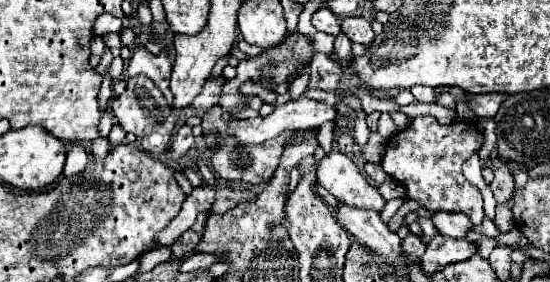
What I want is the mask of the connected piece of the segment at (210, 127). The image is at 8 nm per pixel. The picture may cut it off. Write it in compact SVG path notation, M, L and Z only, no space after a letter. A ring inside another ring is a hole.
M299 96L297 100L289 100L283 106L275 106L275 110L269 116L255 116L255 118L249 118L249 120L231 120L231 122L223 120L222 110L216 104L208 112L205 112L201 128L203 128L205 134L217 132L217 138L219 140L223 140L227 136L235 136L243 144L261 144L265 140L271 140L271 138L279 136L287 128L291 128L291 130L319 128L323 122L335 120L335 116L337 116L337 108L335 106L329 106L329 104L323 104L323 102L317 102L317 100L309 100L305 96Z

